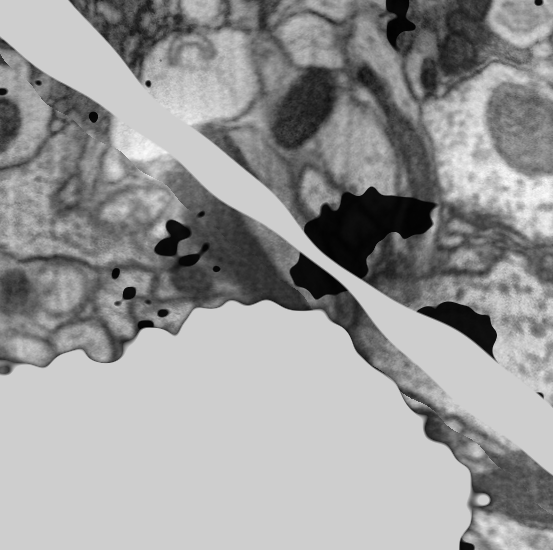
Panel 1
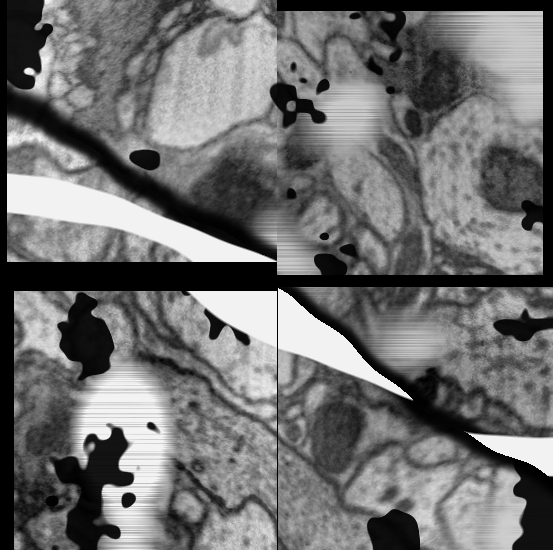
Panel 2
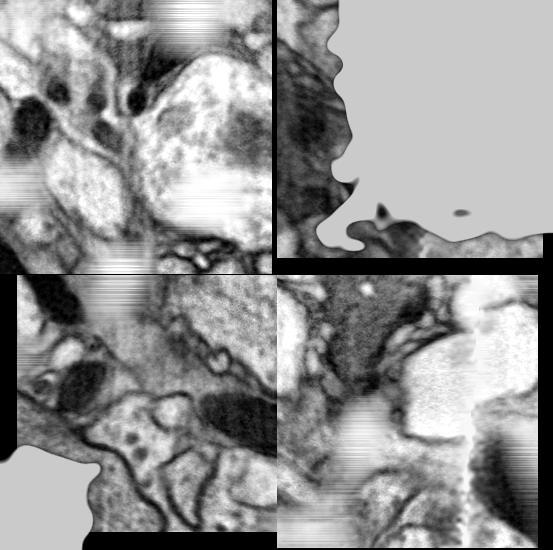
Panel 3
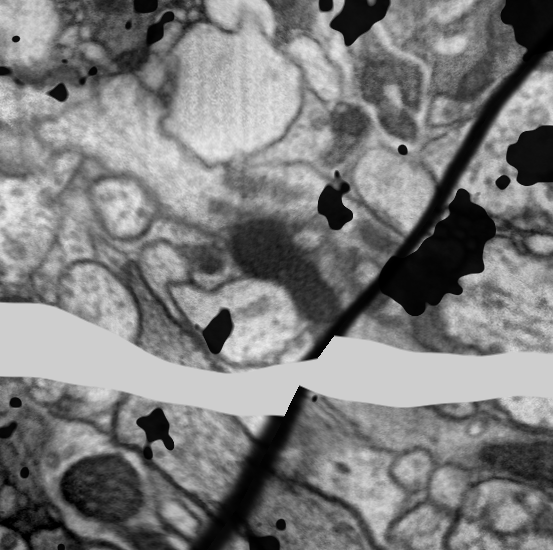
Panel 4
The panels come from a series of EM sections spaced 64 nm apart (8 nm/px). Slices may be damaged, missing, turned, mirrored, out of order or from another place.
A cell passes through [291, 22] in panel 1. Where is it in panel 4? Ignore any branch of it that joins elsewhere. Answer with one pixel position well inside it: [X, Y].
[321, 79]

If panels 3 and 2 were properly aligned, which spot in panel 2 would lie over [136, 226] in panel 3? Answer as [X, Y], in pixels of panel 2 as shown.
[415, 241]

